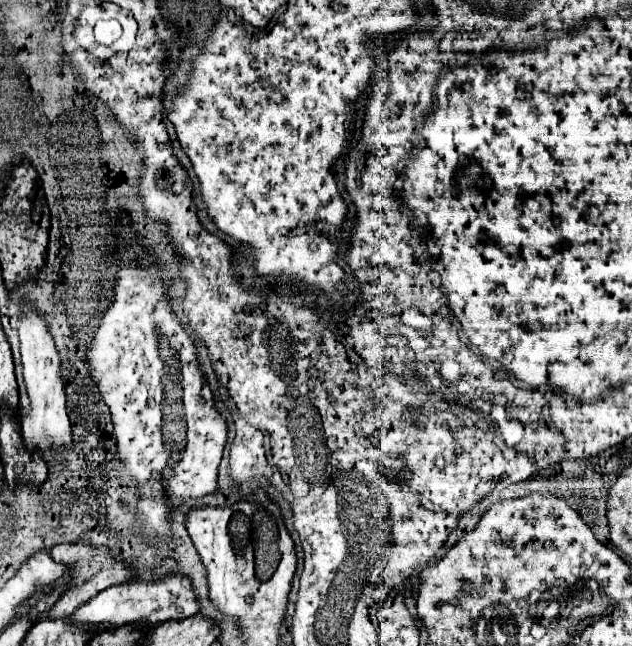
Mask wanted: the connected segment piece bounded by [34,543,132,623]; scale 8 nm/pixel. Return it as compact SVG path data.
M78 543L78 545L56 545L52 547L52 559L56 563L62 563L64 567L70 567L56 585L66 585L68 589L62 593L62 597L52 605L52 609L48 609L46 613L38 615L34 623L42 621L42 619L64 619L64 617L70 617L70 613L74 613L76 607L80 607L84 601L88 601L90 597L94 597L94 593L100 593L102 589L110 587L110 585L118 585L118 583L124 583L132 577L132 573L128 571L128 567L114 559L110 555L110 551L106 547L102 549L96 549L96 547L90 547L90 545L84 545L84 543Z

